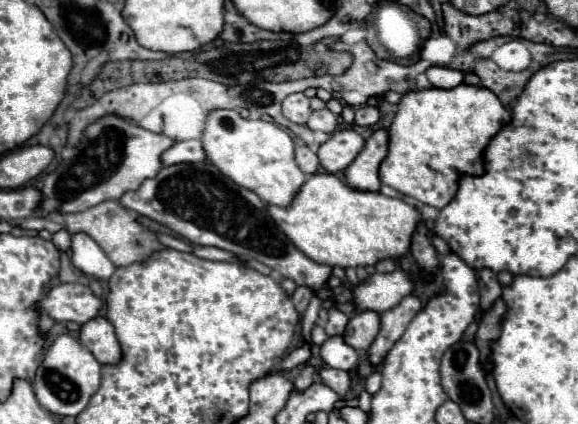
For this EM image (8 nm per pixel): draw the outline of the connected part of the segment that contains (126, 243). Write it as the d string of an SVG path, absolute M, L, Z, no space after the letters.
M101 202L93 208L87 208L83 212L75 212L75 214L63 214L63 222L65 222L65 230L69 234L77 234L77 232L85 232L87 236L91 236L101 250L107 254L107 258L115 264L115 266L129 266L129 262L141 262L141 258L145 258L145 254L151 254L153 250L165 248L157 236L143 228L133 212L125 210L119 202Z

